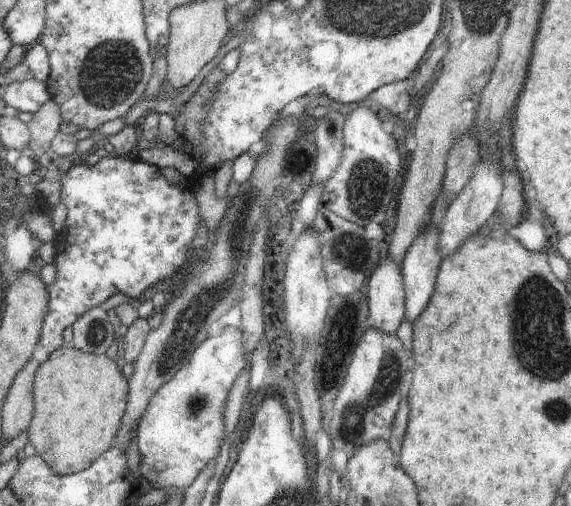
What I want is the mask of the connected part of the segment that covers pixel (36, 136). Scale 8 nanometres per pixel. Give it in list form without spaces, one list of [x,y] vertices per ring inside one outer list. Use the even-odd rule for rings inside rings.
[[[52,98],[32,116],[27,124],[30,130],[28,146],[33,150],[35,159],[52,148],[51,143],[60,132],[61,121],[63,120],[58,104]]]

